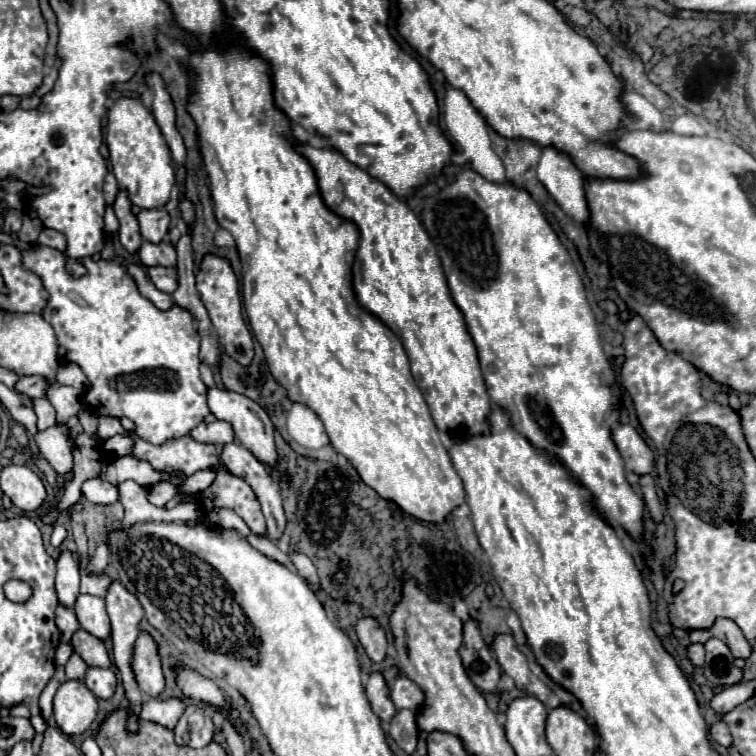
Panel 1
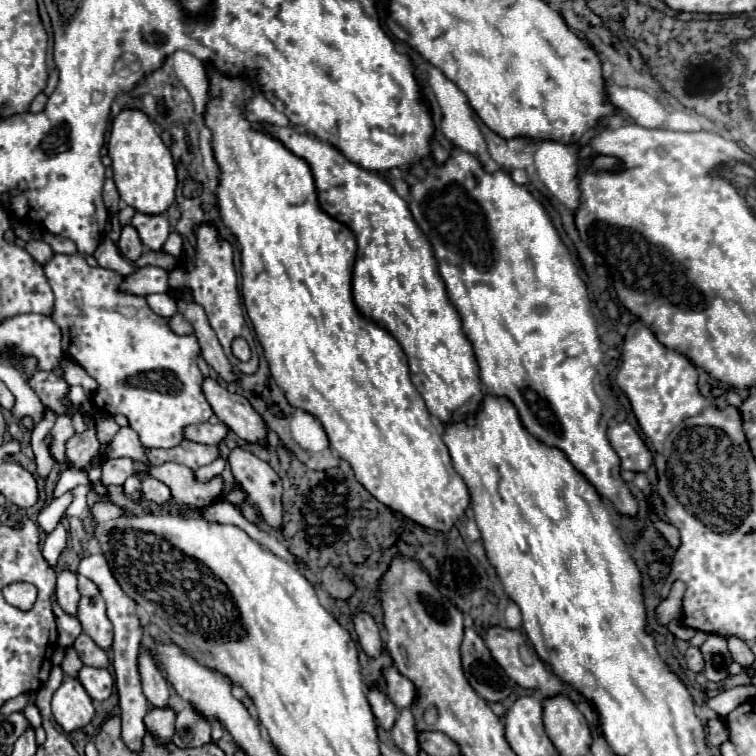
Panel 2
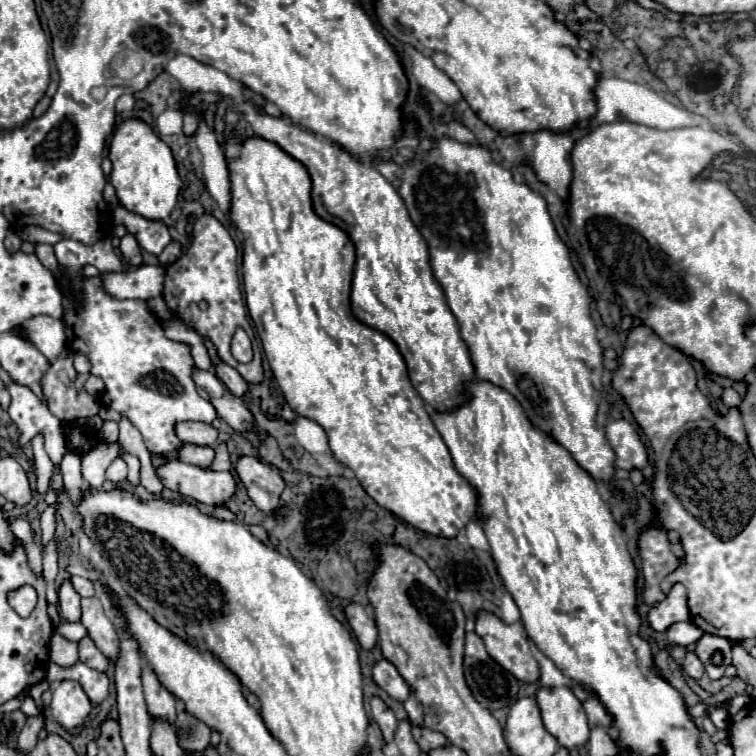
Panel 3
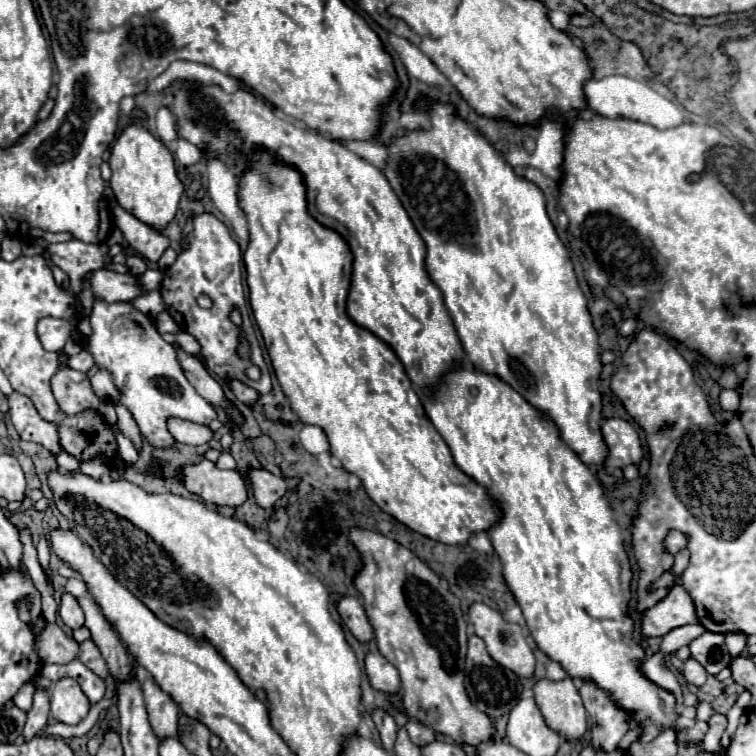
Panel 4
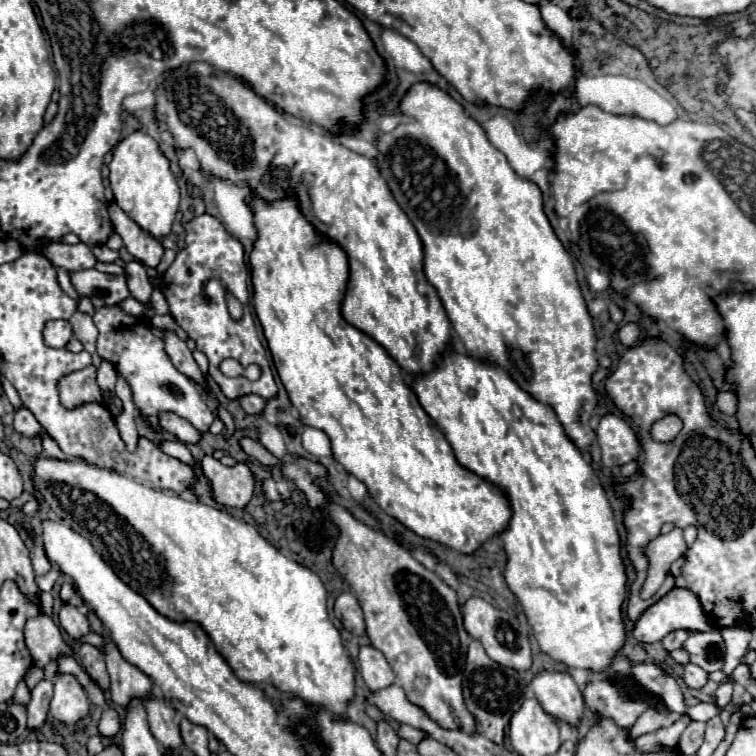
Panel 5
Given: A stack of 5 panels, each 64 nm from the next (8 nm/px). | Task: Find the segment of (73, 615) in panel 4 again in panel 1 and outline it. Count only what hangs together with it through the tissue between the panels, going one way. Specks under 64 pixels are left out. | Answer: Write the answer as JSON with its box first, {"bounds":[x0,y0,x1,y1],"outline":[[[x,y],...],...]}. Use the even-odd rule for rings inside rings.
{"bounds":[56,552,80,608],"outline":[[[62,552],[56,562],[58,574],[56,574],[56,592],[58,602],[66,608],[74,608],[78,598],[78,586],[80,586],[80,570],[78,570],[78,558],[70,552]]]}

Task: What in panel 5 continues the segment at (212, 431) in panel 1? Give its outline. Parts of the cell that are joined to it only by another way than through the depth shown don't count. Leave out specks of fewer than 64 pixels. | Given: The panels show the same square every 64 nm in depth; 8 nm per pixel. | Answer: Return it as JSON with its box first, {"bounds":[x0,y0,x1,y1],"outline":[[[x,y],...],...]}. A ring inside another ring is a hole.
{"bounds":[158,412,200,444],"outline":[[[162,412],[158,416],[158,422],[166,432],[176,436],[180,442],[194,444],[194,442],[200,440],[200,432],[196,432],[196,428],[188,420],[184,420],[184,418],[180,418],[180,416],[172,414],[172,412]]]}

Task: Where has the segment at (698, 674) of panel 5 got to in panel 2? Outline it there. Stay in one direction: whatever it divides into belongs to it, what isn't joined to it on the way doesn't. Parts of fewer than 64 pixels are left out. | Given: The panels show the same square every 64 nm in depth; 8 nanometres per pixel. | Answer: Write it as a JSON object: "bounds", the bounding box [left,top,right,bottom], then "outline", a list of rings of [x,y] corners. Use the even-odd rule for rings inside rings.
{"bounds":[684,648,704,674],"outline":[[[688,648],[688,652],[684,654],[684,658],[686,658],[686,666],[688,666],[692,672],[696,672],[696,674],[702,672],[702,668],[704,668],[704,660],[702,660],[698,648]]]}

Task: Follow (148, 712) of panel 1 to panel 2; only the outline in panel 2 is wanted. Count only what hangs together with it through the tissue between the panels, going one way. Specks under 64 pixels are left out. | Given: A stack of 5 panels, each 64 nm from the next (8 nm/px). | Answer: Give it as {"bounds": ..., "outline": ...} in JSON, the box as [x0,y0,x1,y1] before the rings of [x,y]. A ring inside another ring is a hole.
{"bounds":[144,708,174,746],"outline":[[[152,708],[148,712],[148,716],[144,718],[146,722],[146,728],[148,732],[152,734],[154,742],[158,746],[164,746],[164,744],[170,744],[172,742],[172,736],[174,736],[174,710],[172,708]]]}

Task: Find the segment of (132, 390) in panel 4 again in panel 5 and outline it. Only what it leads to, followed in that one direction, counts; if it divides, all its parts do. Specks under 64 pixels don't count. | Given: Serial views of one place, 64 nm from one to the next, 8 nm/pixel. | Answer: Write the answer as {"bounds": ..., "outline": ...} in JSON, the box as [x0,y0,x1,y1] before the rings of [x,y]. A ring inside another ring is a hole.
{"bounds":[94,306,216,434],"outline":[[[112,306],[112,308],[100,308],[94,314],[94,324],[100,330],[98,336],[100,358],[110,360],[116,366],[116,372],[120,372],[128,380],[136,408],[146,416],[146,420],[152,426],[158,424],[158,414],[168,410],[178,416],[184,416],[200,434],[208,432],[216,414],[206,406],[192,380],[174,368],[168,354],[164,352],[162,338],[156,338],[148,330],[146,322],[128,316],[118,306]]]}

